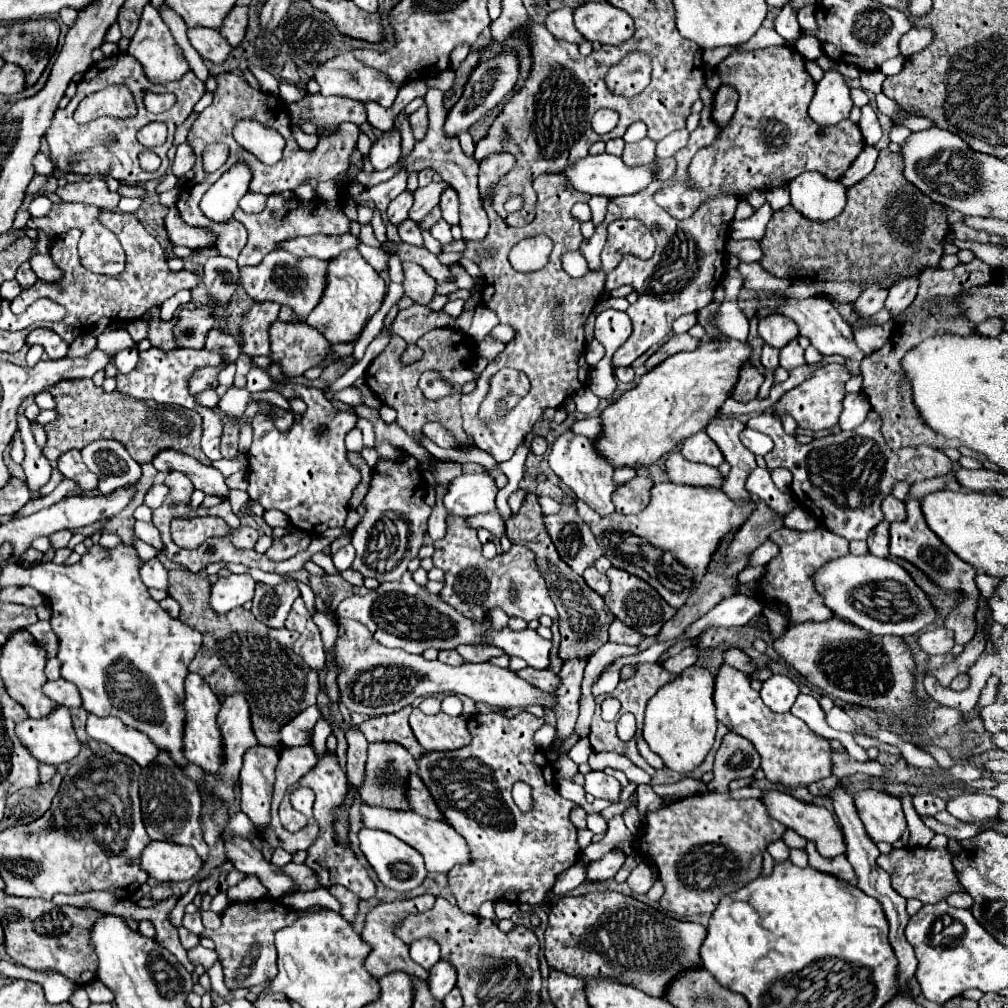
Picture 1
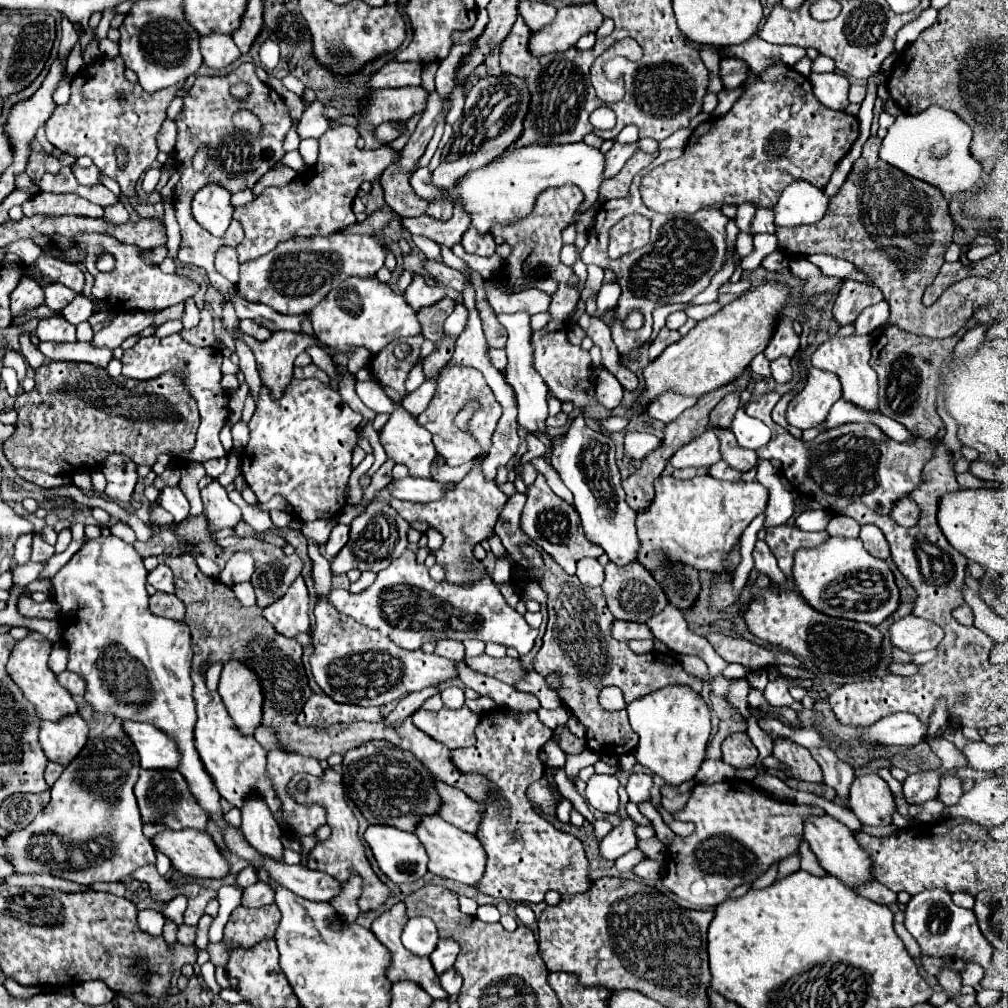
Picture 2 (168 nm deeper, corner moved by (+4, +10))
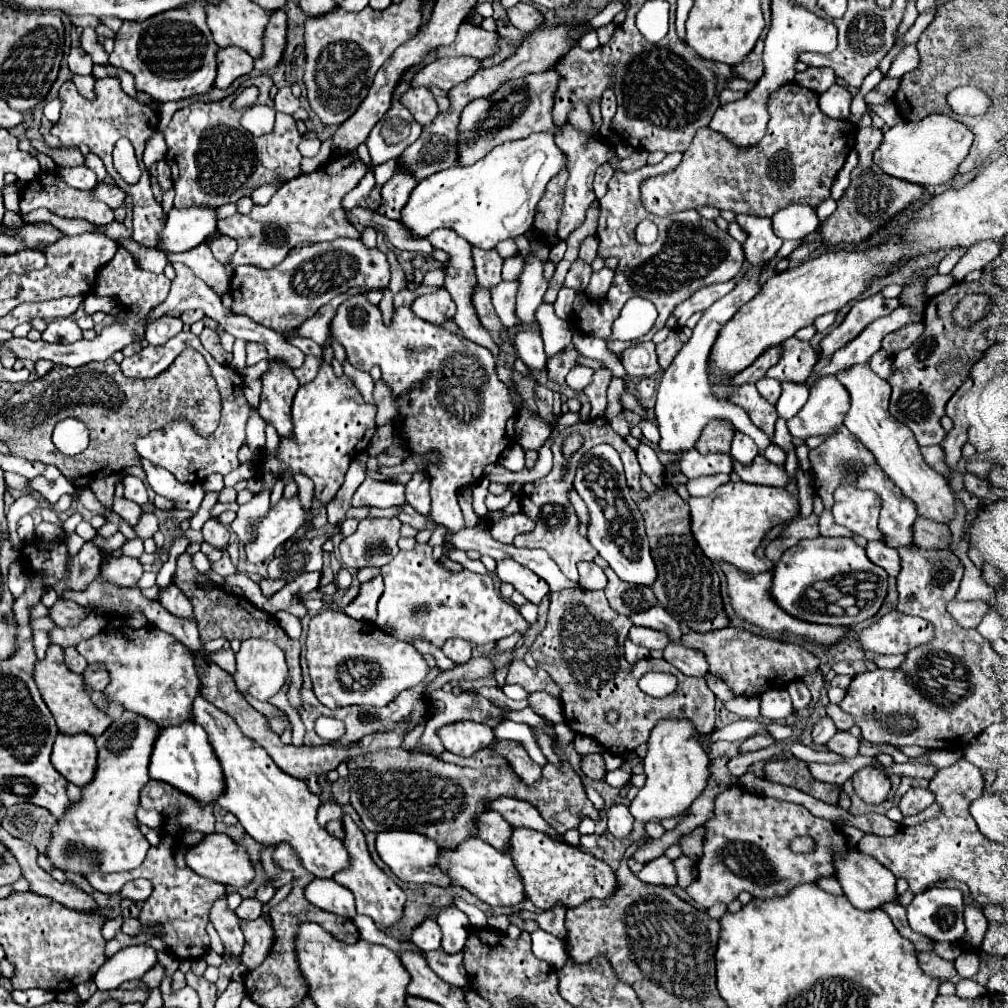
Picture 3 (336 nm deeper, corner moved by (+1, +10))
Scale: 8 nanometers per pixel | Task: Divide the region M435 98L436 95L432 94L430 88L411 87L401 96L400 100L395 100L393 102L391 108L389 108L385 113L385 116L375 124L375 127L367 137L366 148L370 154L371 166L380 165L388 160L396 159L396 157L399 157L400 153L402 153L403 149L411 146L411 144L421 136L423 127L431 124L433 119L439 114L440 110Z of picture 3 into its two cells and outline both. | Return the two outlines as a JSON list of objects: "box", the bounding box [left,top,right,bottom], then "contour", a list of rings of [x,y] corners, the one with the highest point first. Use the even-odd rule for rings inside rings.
[{"box":[401,87,439,127],"contour":[[[411,87],[401,96],[401,103],[411,111],[413,117],[421,127],[431,124],[439,114],[436,95],[432,94],[430,88]]]},{"box":[366,100,423,166],"contour":[[[395,100],[385,116],[375,124],[366,140],[371,166],[380,165],[399,157],[402,150],[421,136],[423,127],[411,111]]]}]

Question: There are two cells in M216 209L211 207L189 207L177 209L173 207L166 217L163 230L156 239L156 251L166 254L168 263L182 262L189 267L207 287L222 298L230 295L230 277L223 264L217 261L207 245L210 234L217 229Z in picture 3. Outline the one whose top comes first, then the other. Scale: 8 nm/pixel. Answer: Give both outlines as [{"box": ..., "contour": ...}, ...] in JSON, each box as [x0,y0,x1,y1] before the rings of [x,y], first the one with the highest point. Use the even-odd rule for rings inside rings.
[{"box":[153,207,217,255],"contour":[[[173,207],[153,247],[168,255],[188,252],[207,243],[209,235],[217,229],[217,221],[215,208]]]},{"box":[166,243,230,298],"contour":[[[207,243],[188,252],[166,254],[166,258],[168,263],[182,262],[185,264],[220,297],[226,298],[230,295],[230,277],[228,277],[223,264],[213,257]]]}]

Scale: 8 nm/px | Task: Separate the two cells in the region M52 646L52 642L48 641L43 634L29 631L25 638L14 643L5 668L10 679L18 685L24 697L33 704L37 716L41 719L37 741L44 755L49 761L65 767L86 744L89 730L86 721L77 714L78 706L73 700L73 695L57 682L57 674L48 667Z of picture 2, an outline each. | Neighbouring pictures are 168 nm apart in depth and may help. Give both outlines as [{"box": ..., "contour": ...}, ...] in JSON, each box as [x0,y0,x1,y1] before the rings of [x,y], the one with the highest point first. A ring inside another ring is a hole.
[{"box":[6,631,78,721],"contour":[[[29,631],[28,635],[17,640],[6,664],[6,673],[18,685],[24,697],[33,704],[37,716],[41,720],[58,721],[63,716],[77,714],[78,706],[73,695],[57,682],[57,674],[48,667],[49,654],[52,651],[52,642],[43,634]]]},{"box":[37,714,88,767],"contour":[[[71,714],[58,721],[41,720],[37,741],[49,761],[65,767],[86,744],[88,731],[86,721],[78,714]]]}]

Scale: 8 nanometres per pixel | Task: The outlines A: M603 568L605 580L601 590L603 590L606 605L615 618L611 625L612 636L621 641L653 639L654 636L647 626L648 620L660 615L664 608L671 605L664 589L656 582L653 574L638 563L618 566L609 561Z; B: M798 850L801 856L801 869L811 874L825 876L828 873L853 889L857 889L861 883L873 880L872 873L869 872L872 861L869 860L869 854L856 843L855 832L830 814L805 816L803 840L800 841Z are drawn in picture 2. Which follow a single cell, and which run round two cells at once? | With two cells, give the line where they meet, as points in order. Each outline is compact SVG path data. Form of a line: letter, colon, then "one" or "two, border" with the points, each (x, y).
A: two, border (615, 619), (631, 620), (646, 625)
B: two, border (803, 839), (809, 845), (809, 849), (819, 865), (826, 872)

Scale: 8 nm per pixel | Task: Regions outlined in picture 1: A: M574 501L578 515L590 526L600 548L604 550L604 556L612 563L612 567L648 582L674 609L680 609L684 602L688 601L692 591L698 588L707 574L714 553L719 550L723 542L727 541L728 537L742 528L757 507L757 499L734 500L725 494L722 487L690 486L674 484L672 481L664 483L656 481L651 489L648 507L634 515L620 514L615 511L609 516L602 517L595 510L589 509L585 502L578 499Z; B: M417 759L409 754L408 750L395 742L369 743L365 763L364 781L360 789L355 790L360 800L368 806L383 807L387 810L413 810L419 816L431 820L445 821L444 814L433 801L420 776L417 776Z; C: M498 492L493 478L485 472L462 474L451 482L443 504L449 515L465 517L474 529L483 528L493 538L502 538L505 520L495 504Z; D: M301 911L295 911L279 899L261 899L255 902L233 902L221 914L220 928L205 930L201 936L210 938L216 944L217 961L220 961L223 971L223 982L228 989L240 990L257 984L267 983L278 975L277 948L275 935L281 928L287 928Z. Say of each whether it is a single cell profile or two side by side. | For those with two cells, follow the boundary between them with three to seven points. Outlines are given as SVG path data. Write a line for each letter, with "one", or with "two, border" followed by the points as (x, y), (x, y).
A: one
B: two, border (416, 774), (413, 773), (406, 783), (406, 798), (411, 808)
C: two, border (495, 506), (492, 510), (480, 512), (466, 518)
D: one

